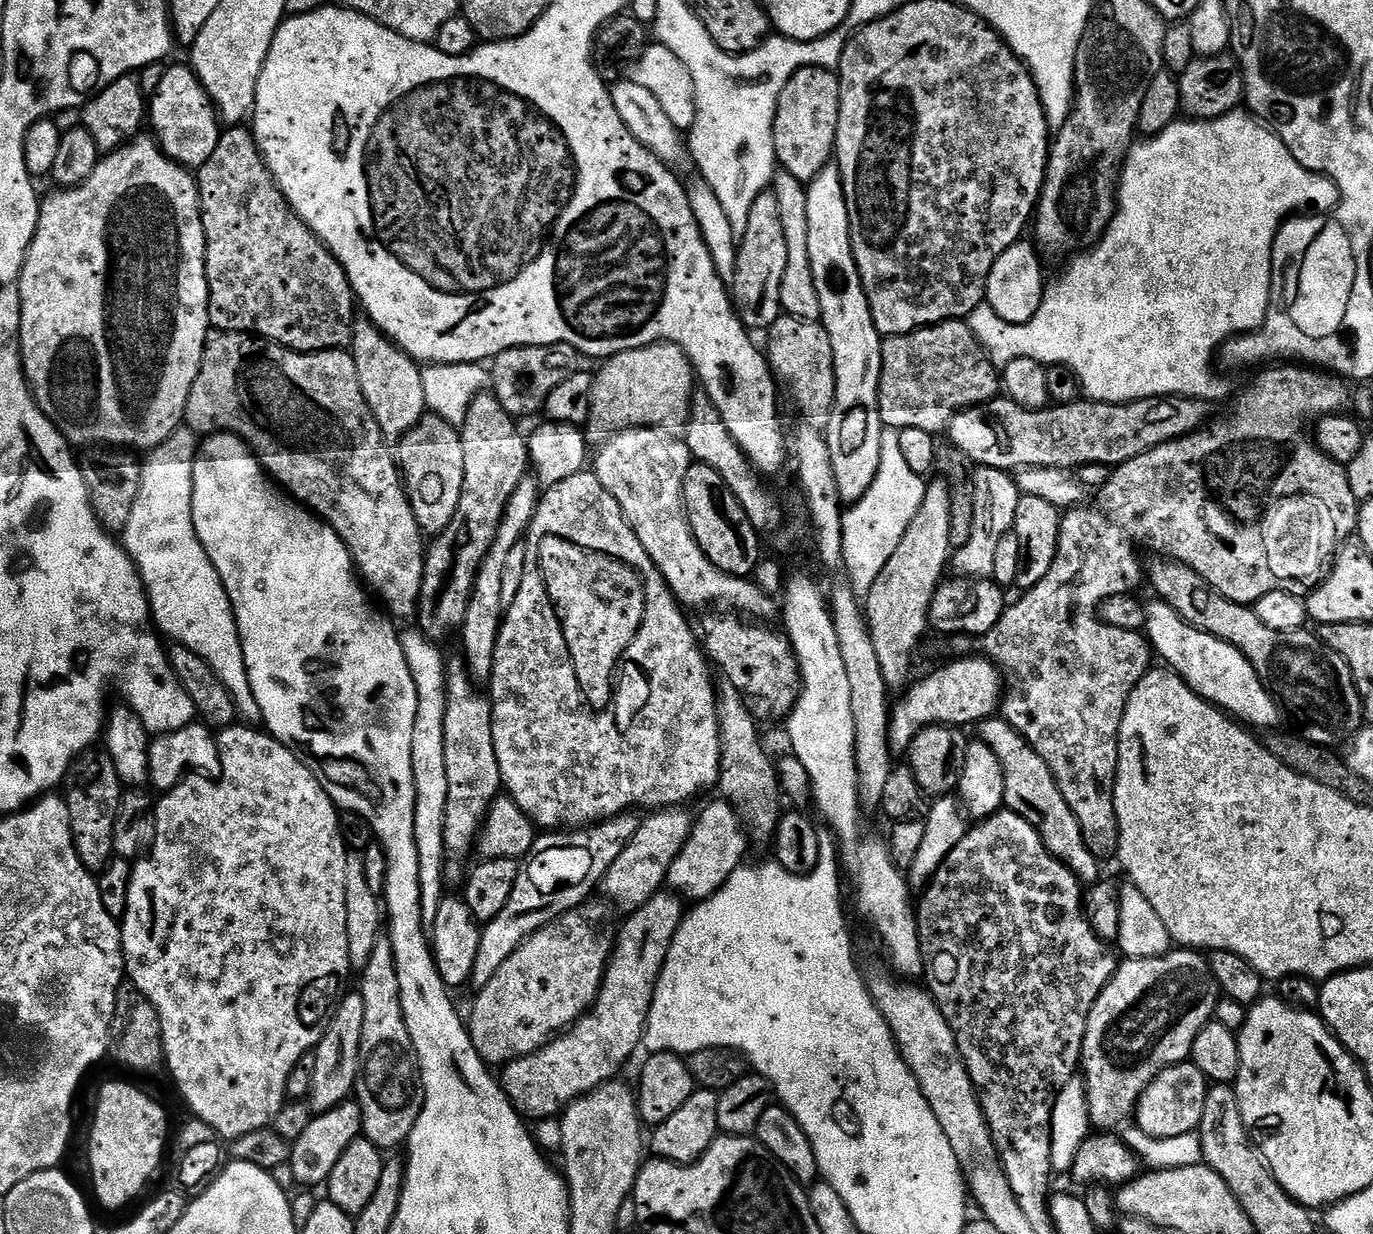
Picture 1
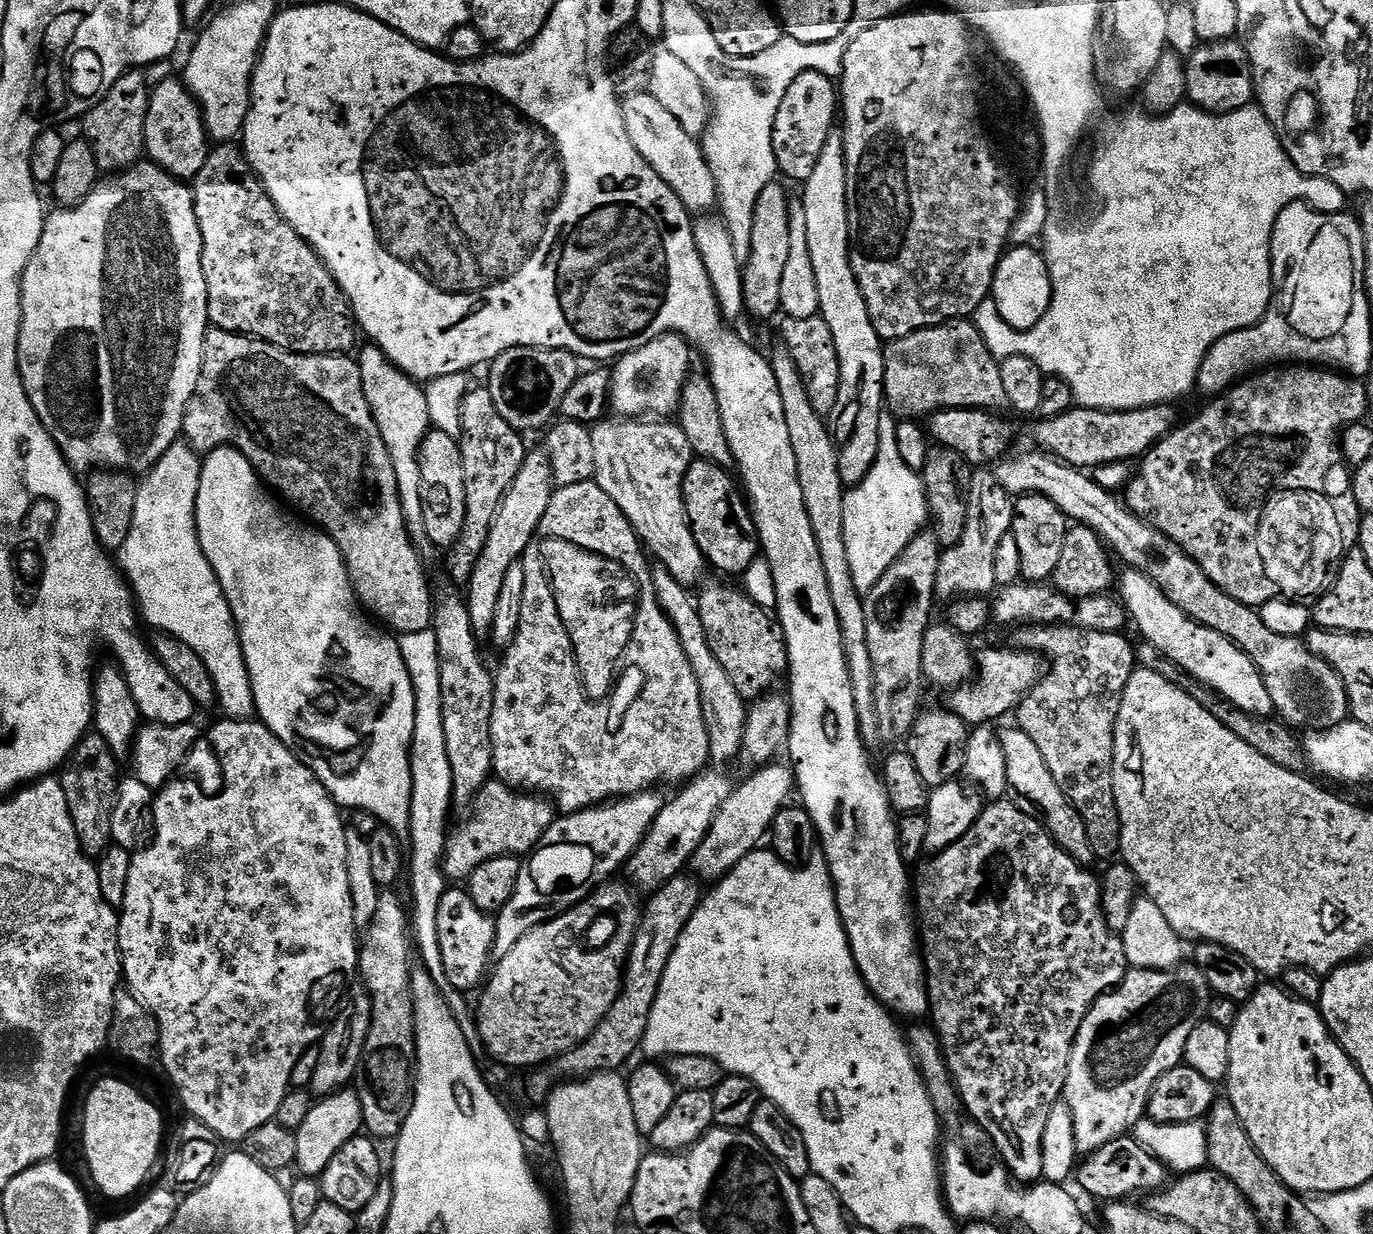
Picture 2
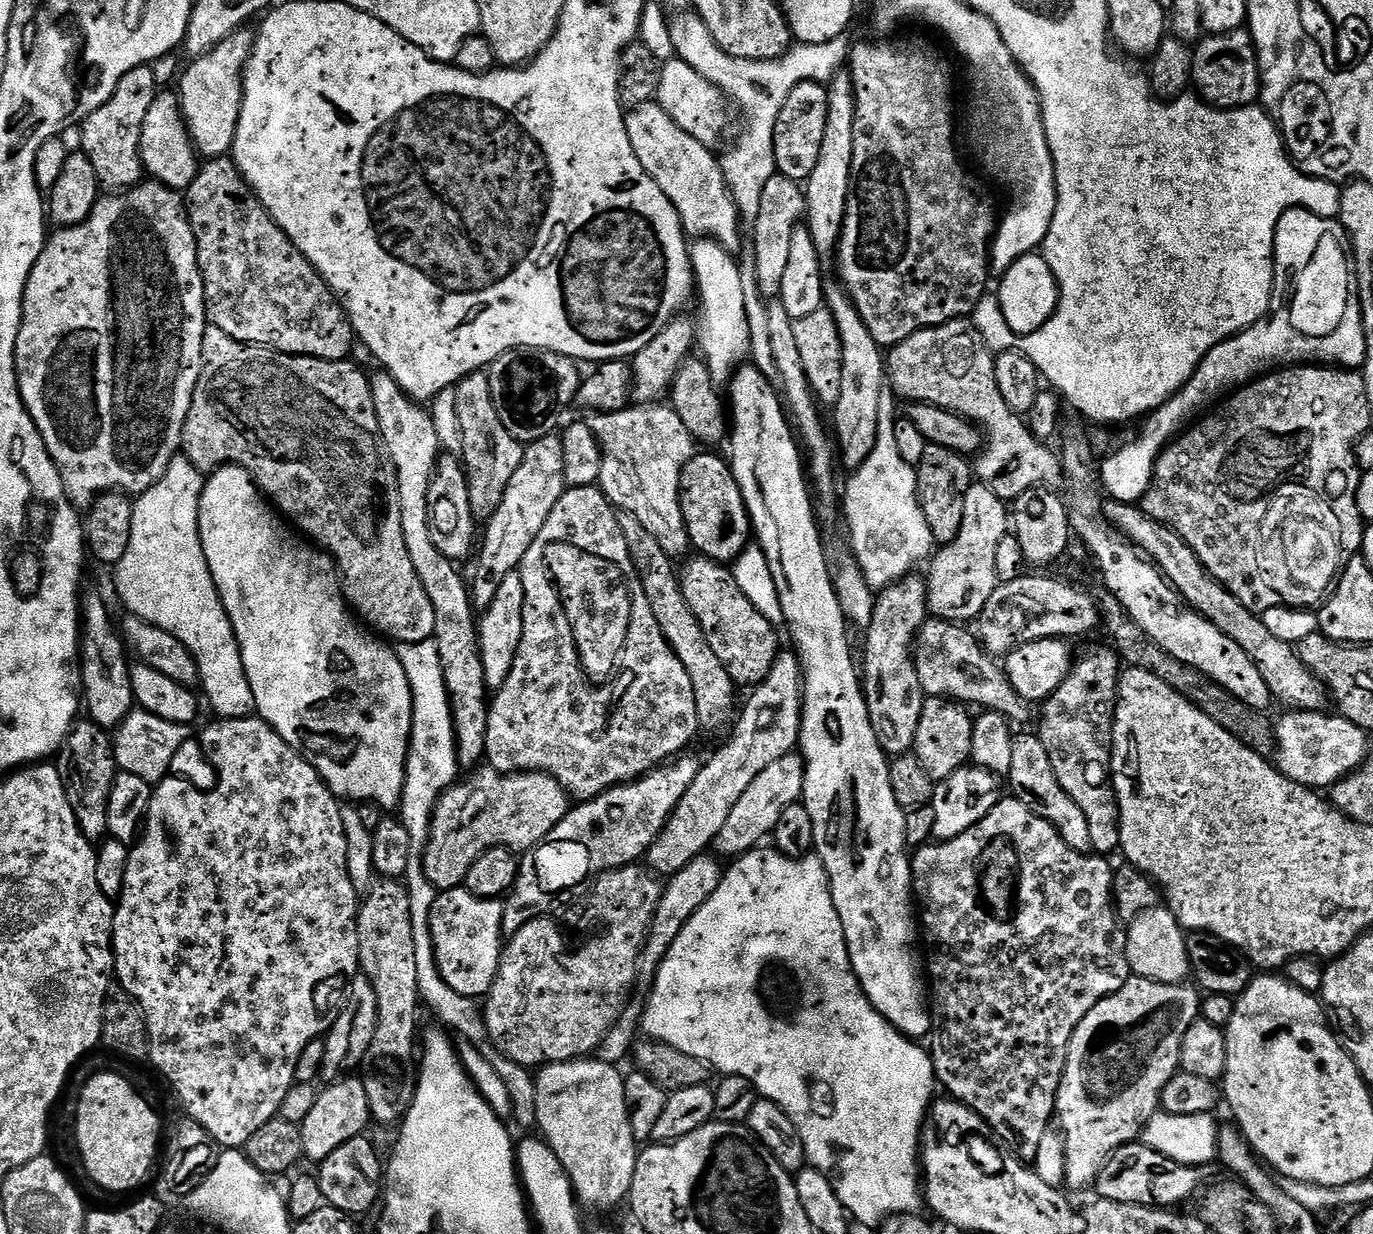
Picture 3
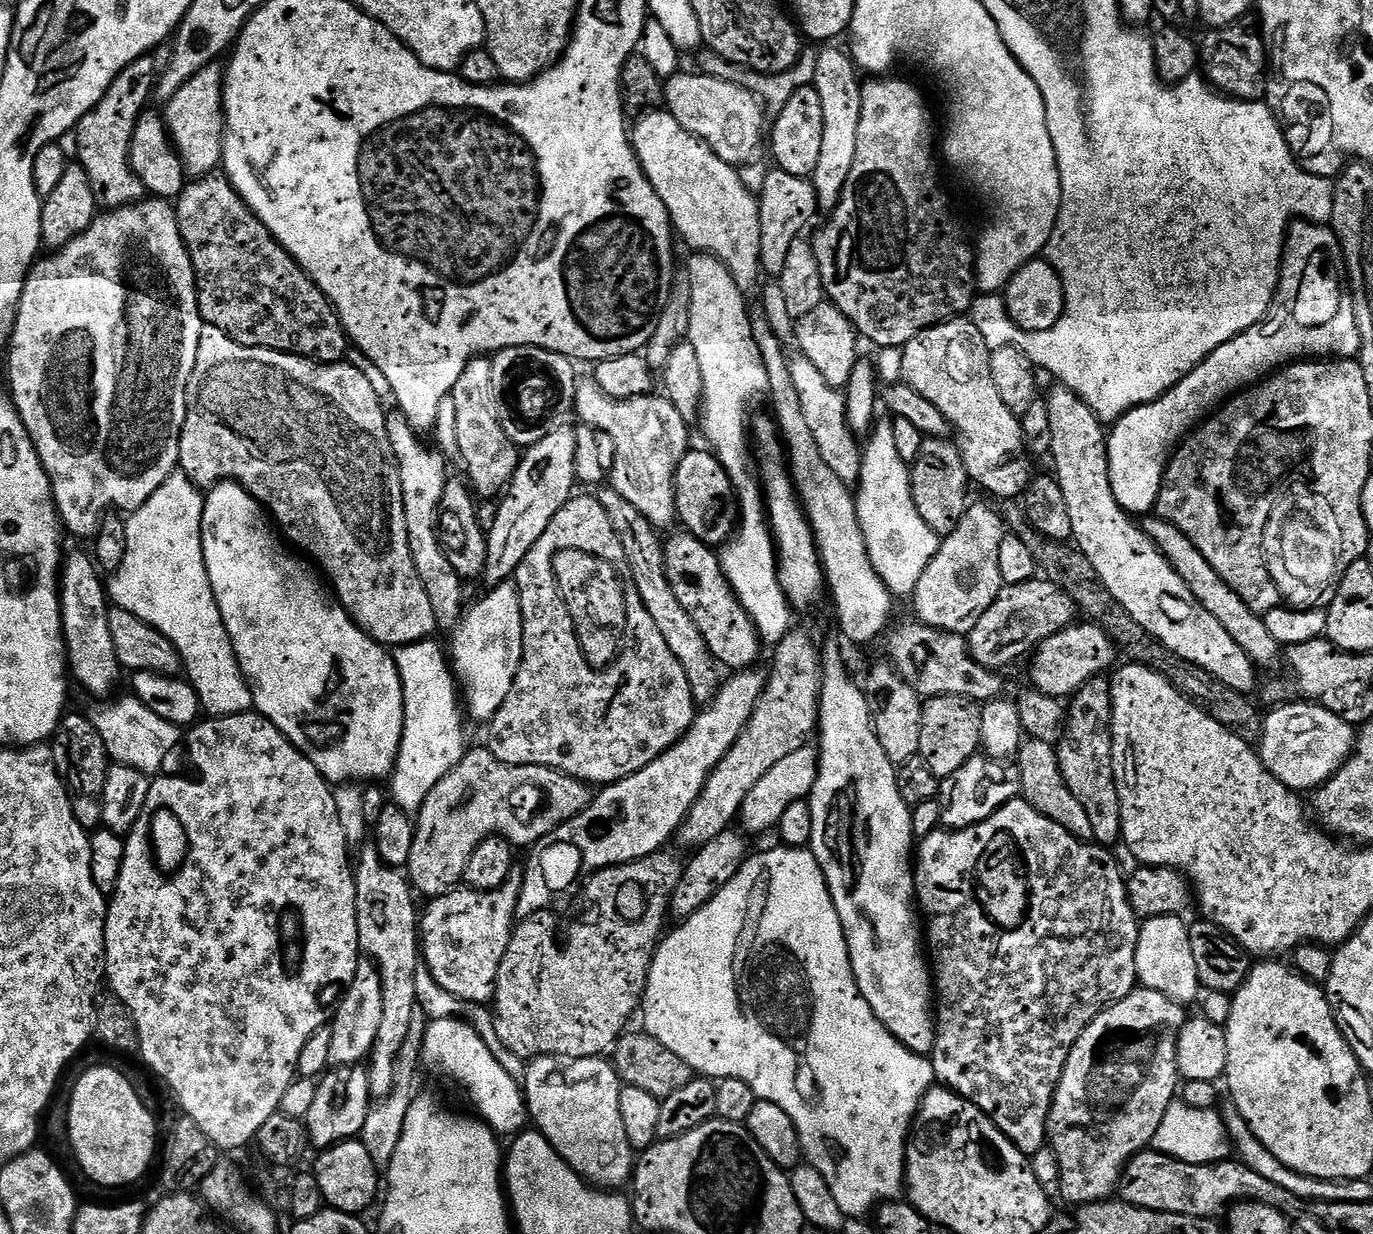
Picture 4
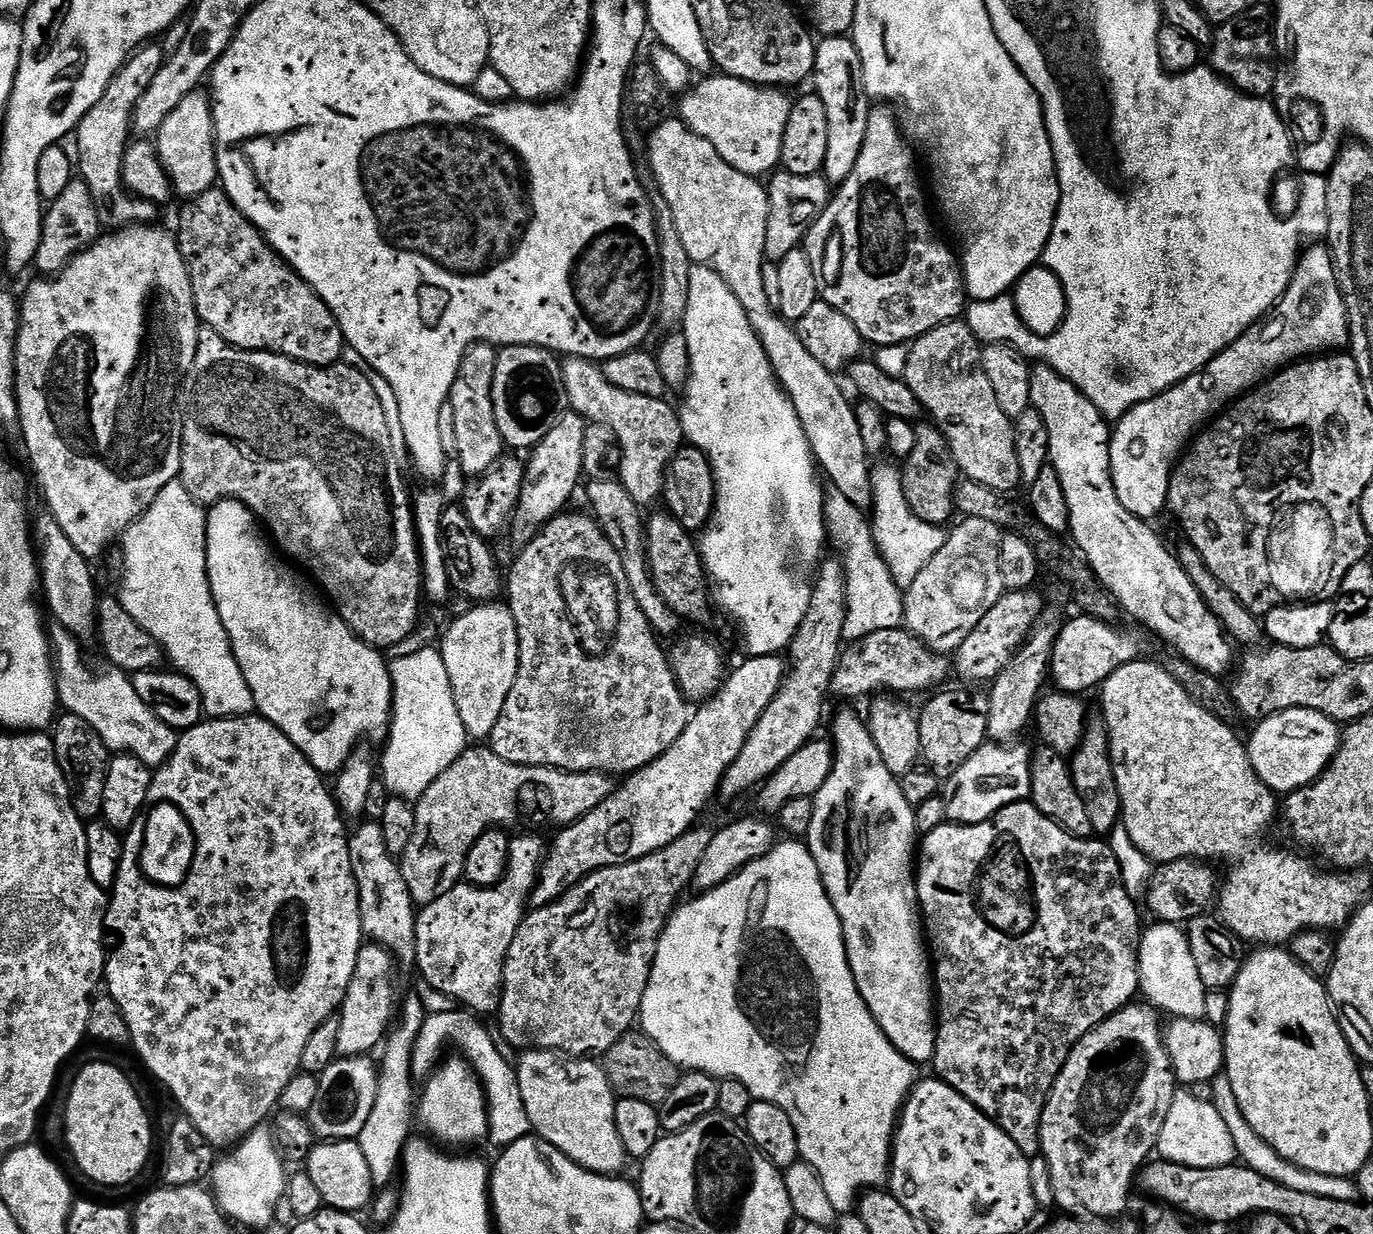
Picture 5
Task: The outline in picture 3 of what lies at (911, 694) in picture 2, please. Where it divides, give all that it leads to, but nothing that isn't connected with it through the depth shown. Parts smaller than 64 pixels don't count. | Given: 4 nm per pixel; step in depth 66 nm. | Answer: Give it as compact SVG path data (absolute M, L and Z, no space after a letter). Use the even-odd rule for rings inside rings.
M916 575L902 576L895 580L889 588L879 589L876 605L870 618L870 626L866 630L865 636L868 637L864 640L864 664L862 660L864 701L868 707L868 717L874 726L874 734L878 738L880 748L892 758L911 753L915 749L918 722L922 718L922 706L926 699L922 690L922 682L918 678L913 644L920 627L930 616L928 585L923 575Z

